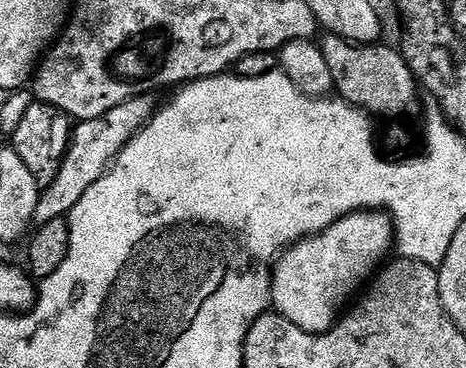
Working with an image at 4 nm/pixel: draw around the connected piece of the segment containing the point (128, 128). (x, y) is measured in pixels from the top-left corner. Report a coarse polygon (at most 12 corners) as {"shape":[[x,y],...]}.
{"shape":[[134,97],[74,126],[36,226],[67,217],[157,102]]}

